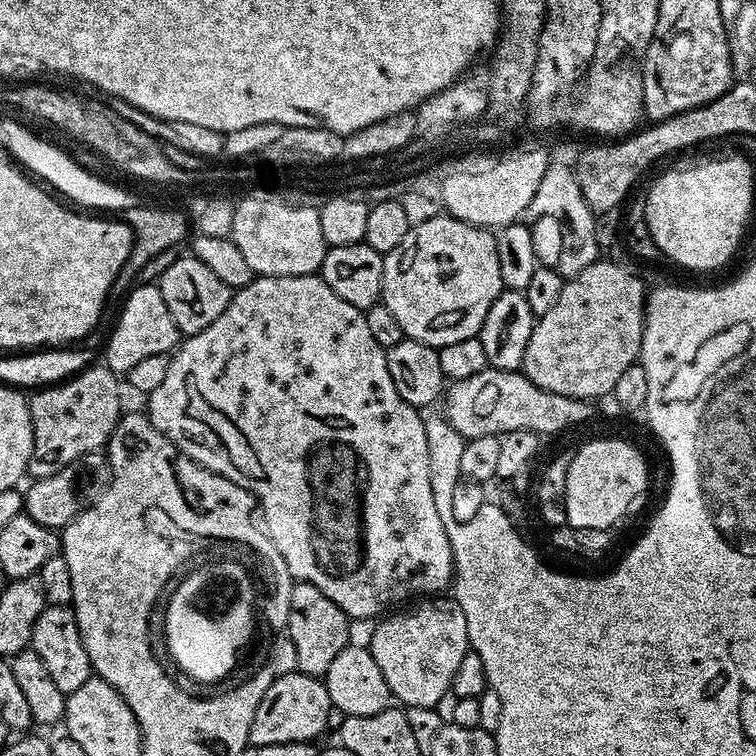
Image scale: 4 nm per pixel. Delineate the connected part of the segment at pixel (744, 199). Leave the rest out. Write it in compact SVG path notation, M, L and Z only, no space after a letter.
M732 156L729 160L708 160L705 164L680 168L677 172L668 172L658 177L648 192L642 219L648 224L662 257L672 259L684 268L693 268L696 272L712 272L735 254L751 212L752 168L742 157Z

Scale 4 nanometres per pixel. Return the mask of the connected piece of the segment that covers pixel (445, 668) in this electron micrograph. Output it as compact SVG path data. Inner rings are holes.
M448 598L401 616L387 616L377 623L370 649L378 670L382 670L387 691L396 695L401 705L409 704L404 705L409 709L434 707L444 695L449 695L458 662L469 651L466 614L455 599Z

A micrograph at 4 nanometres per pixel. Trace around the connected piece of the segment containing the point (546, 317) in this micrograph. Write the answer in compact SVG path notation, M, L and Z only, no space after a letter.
M605 258L596 260L576 277L569 279L562 294L558 294L558 302L554 302L554 306L550 306L550 310L543 312L535 321L526 346L523 375L542 390L573 396L576 400L592 402L595 401L595 396L607 397L618 378L622 378L622 374L626 374L633 363L633 354L639 353L644 337L645 307L646 287L638 277L624 272L620 264L611 264Z

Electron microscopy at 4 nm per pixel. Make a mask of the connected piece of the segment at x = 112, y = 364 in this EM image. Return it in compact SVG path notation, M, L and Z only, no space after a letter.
M155 283L142 284L127 293L128 301L125 302L124 309L116 320L116 329L104 348L103 363L117 374L126 374L134 366L138 366L138 362L151 356L171 353L182 340L174 318L170 318L170 310L166 310L166 302L162 302L159 287Z

